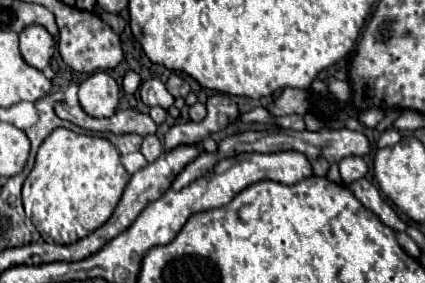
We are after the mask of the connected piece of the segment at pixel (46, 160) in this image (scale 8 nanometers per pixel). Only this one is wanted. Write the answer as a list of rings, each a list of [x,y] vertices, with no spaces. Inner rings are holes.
[[[59,127],[41,143],[37,151],[35,167],[23,183],[23,205],[45,242],[69,245],[87,237],[111,217],[127,183],[129,173],[121,165],[121,153],[113,143],[109,143],[105,137],[91,137]]]

